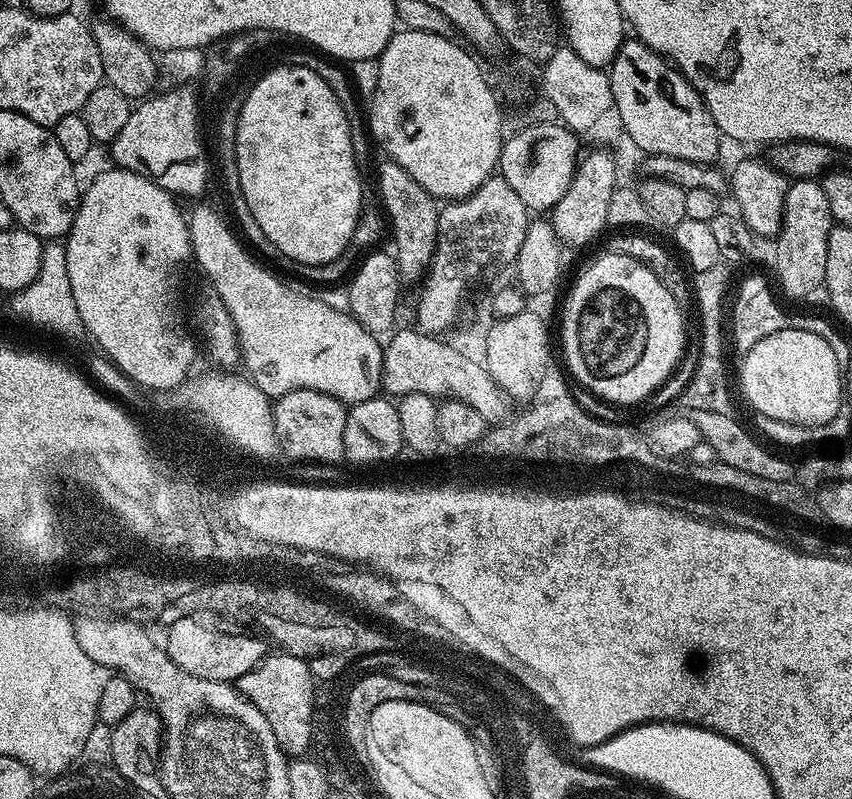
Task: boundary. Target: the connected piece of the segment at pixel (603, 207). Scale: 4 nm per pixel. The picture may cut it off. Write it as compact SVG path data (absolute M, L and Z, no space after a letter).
M592 150L588 157L585 155L579 161L565 196L550 211L550 223L561 245L573 244L574 247L580 248L583 244L590 243L607 226L610 219L610 202L618 188L617 171L618 164L604 150Z

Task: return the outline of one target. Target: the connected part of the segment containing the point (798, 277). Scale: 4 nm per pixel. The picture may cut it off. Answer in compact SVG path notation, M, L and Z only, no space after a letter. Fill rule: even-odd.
M819 179L792 180L786 194L784 218L776 244L776 276L780 279L780 288L792 300L800 300L811 292L821 291L826 274L826 246L830 242L830 234L834 227L830 201L826 198L826 190Z

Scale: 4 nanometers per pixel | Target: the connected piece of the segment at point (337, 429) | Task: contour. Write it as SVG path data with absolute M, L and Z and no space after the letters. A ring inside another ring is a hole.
M299 388L288 392L275 401L272 410L279 451L292 460L321 460L324 464L343 461L345 415L345 405L318 390Z

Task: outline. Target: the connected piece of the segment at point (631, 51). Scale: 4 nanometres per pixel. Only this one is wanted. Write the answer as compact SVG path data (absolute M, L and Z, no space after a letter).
M635 38L625 39L620 45L620 53L612 59L608 81L612 87L614 109L625 131L634 138L644 154L657 156L666 154L670 158L682 158L694 164L712 164L720 152L722 133L714 118L704 107L704 100L690 86L690 82L665 57L659 56L651 48Z

